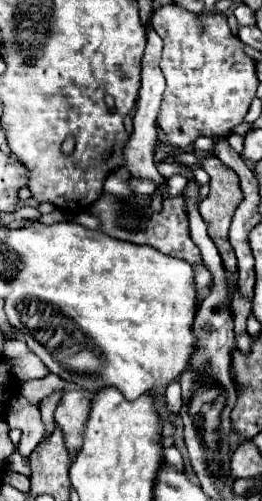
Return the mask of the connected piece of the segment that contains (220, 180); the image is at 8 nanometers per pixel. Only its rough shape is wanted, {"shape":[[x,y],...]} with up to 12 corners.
{"shape":[[206,157],[210,193],[198,205],[224,269],[236,271],[228,241],[232,215],[244,199],[238,175]]}

